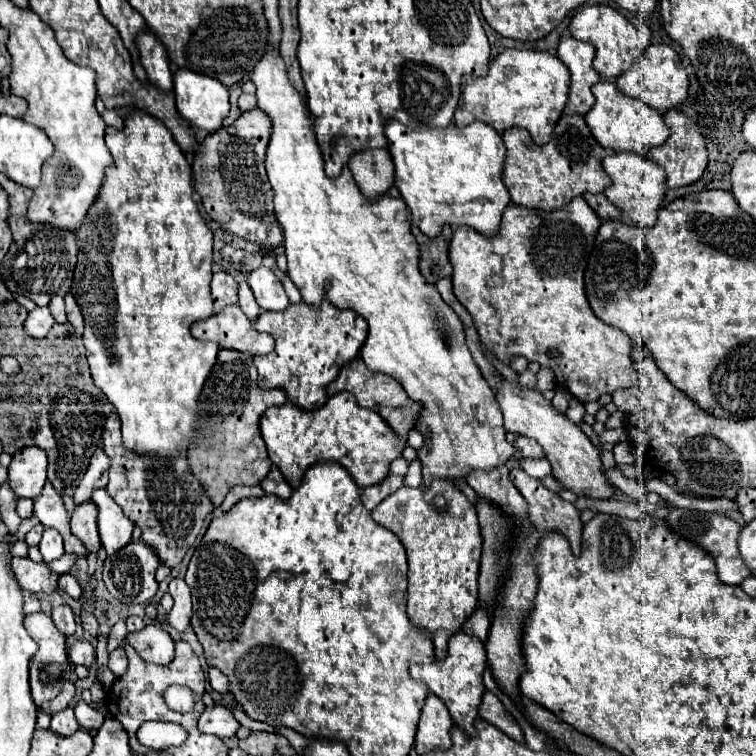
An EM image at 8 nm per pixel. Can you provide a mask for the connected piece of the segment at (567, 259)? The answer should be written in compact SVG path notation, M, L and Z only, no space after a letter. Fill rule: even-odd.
M582 196L574 198L566 208L552 212L508 204L498 234L484 236L470 226L458 226L454 228L448 248L450 264L454 268L454 294L470 312L482 344L486 344L504 364L510 364L512 356L524 356L530 362L538 362L542 368L552 368L556 382L580 402L592 402L602 394L612 394L620 388L638 384L630 338L622 330L602 322L592 312L584 294L586 254L592 250L600 224L602 222L594 216L594 210Z

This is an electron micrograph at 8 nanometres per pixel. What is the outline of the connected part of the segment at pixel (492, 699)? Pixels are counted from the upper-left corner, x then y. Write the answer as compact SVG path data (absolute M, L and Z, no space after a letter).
M490 690L484 692L482 696L482 704L480 704L480 716L484 720L488 720L490 724L494 724L496 728L500 728L504 734L508 734L512 740L524 744L524 732L518 724L518 720L508 714L508 710L504 708L504 704L500 702L500 698L496 694L492 694Z

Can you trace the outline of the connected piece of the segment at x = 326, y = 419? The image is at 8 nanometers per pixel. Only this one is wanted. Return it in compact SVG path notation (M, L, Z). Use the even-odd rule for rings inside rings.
M350 392L330 396L318 410L304 410L288 402L272 406L262 414L260 432L270 460L280 468L292 488L298 488L304 472L320 460L340 462L360 488L378 484L388 474L390 462L398 458L406 446L378 412L358 406Z

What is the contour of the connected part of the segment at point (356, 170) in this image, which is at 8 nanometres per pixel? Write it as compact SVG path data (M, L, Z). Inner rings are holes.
M370 148L356 152L348 162L354 180L368 198L376 198L388 192L394 182L394 164L386 148Z

